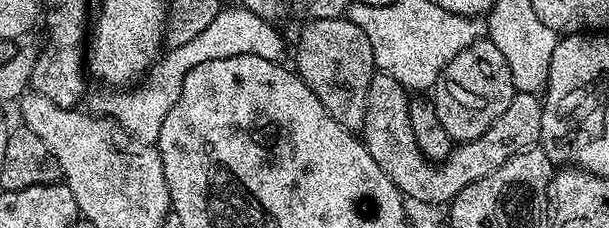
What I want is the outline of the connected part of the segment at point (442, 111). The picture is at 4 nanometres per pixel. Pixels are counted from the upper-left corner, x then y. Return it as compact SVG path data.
M478 40L458 52L458 56L446 64L434 87L438 120L442 120L442 128L450 132L456 144L472 142L482 136L482 132L486 132L486 128L490 128L490 124L494 124L494 120L498 120L498 116L510 108L516 95L517 90L512 83L506 58L489 40Z

